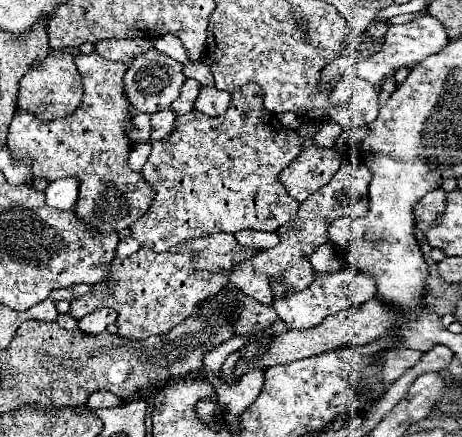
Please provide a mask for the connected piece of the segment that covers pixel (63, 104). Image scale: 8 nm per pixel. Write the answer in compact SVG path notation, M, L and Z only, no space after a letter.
M50 50L48 56L42 62L34 62L30 70L24 74L24 78L20 80L16 102L18 102L18 108L28 110L36 118L40 118L40 122L50 122L56 118L70 116L78 108L82 94L84 94L84 88L82 88L80 72L74 64L74 54Z

